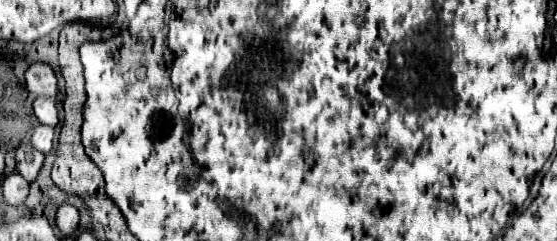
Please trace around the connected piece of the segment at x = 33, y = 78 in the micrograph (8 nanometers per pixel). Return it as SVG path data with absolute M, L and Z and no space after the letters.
M31 63L25 71L25 89L35 97L55 97L57 79L47 63Z

